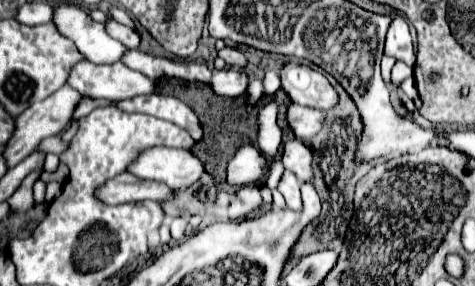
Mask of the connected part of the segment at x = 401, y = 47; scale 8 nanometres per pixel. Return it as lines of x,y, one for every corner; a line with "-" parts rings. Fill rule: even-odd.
396,16
388,28
384,54
392,56
396,60
402,60
408,66
414,66
416,56
414,56
414,48
412,48
412,36
410,36
408,24
402,16

